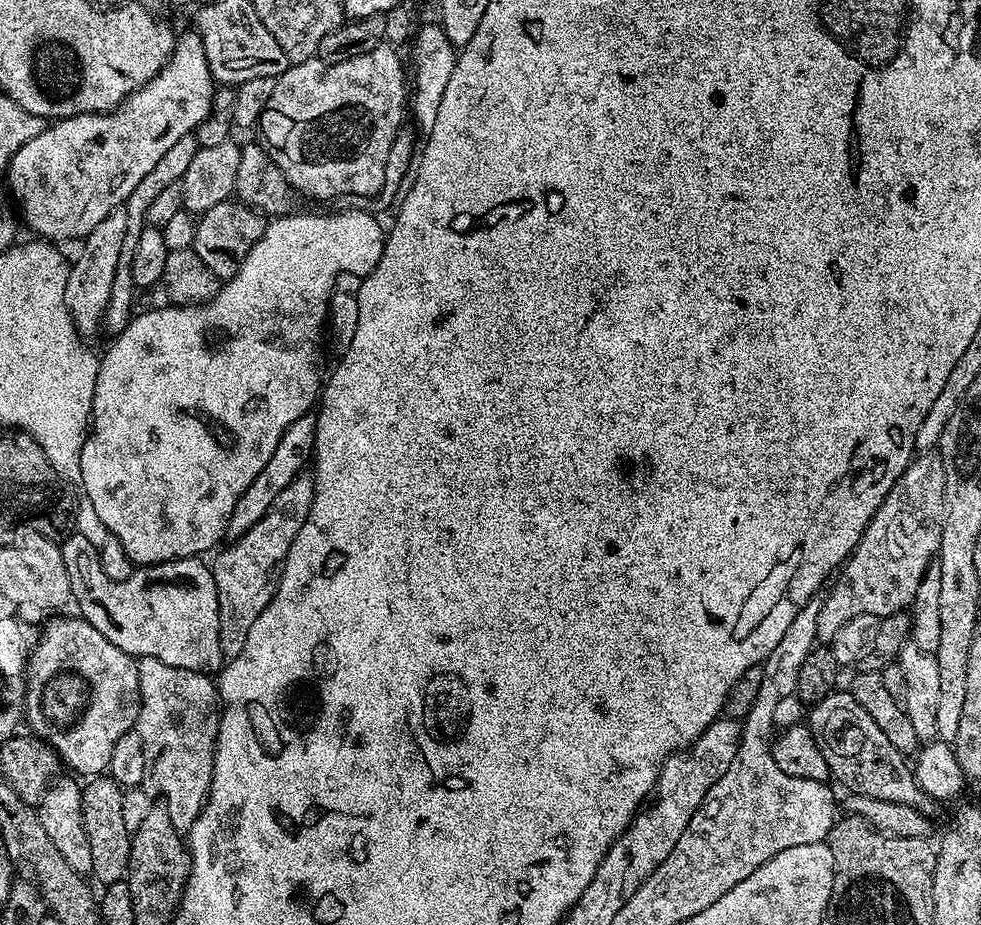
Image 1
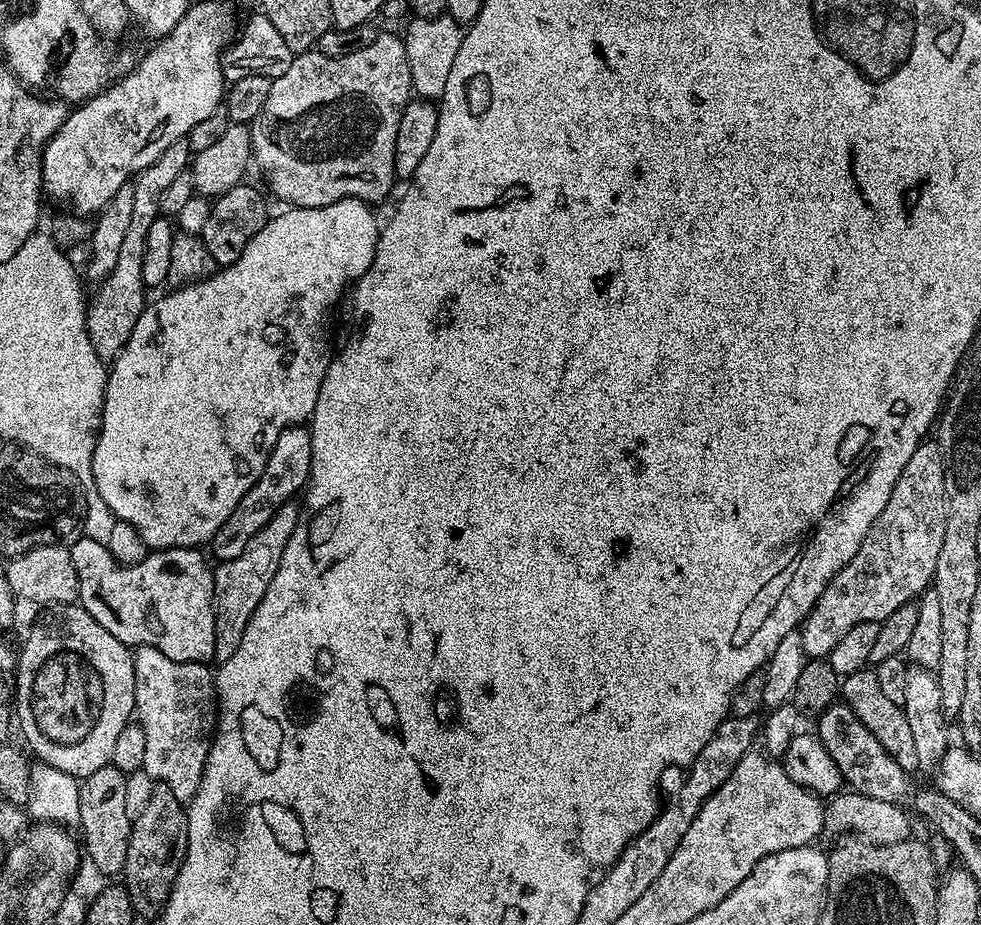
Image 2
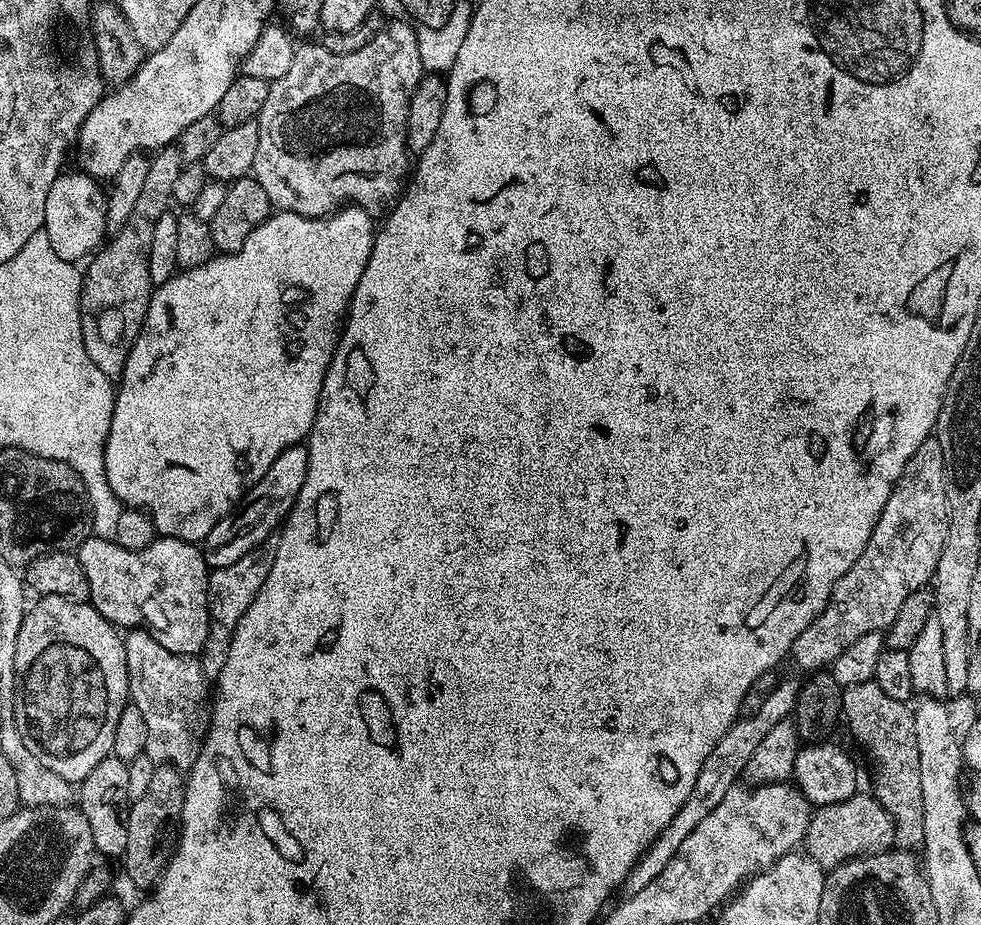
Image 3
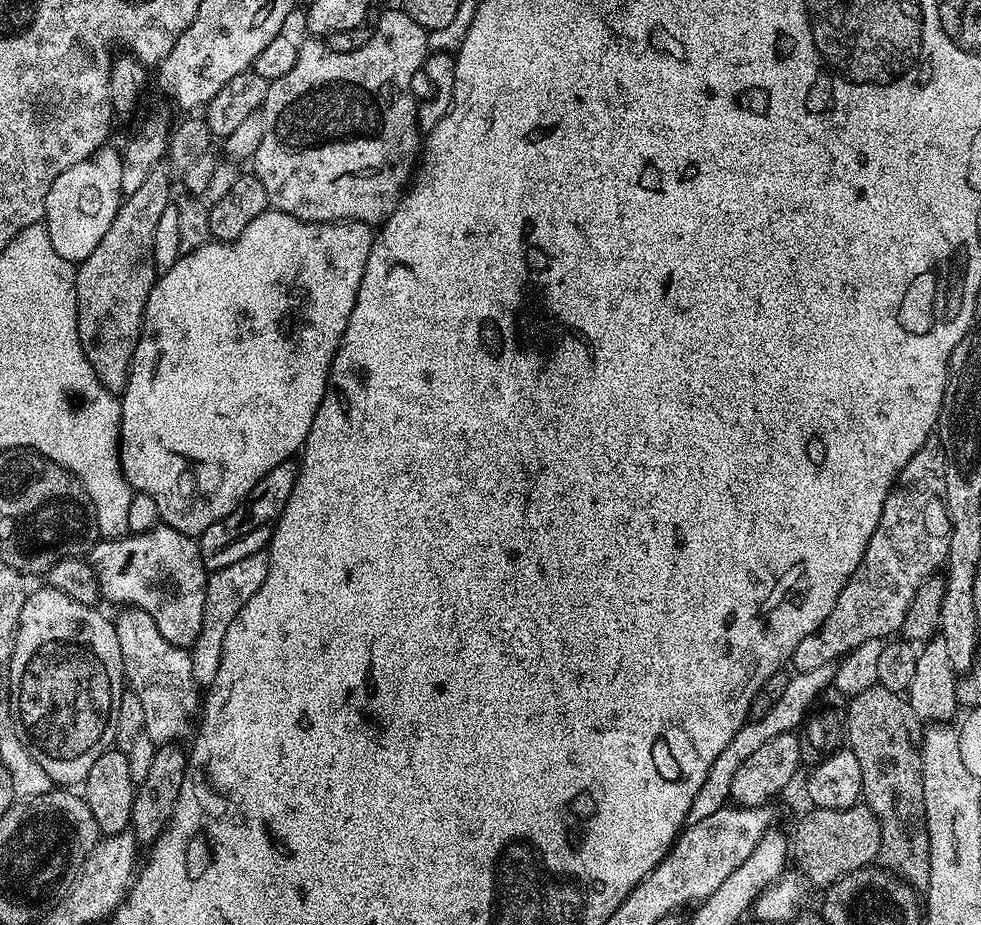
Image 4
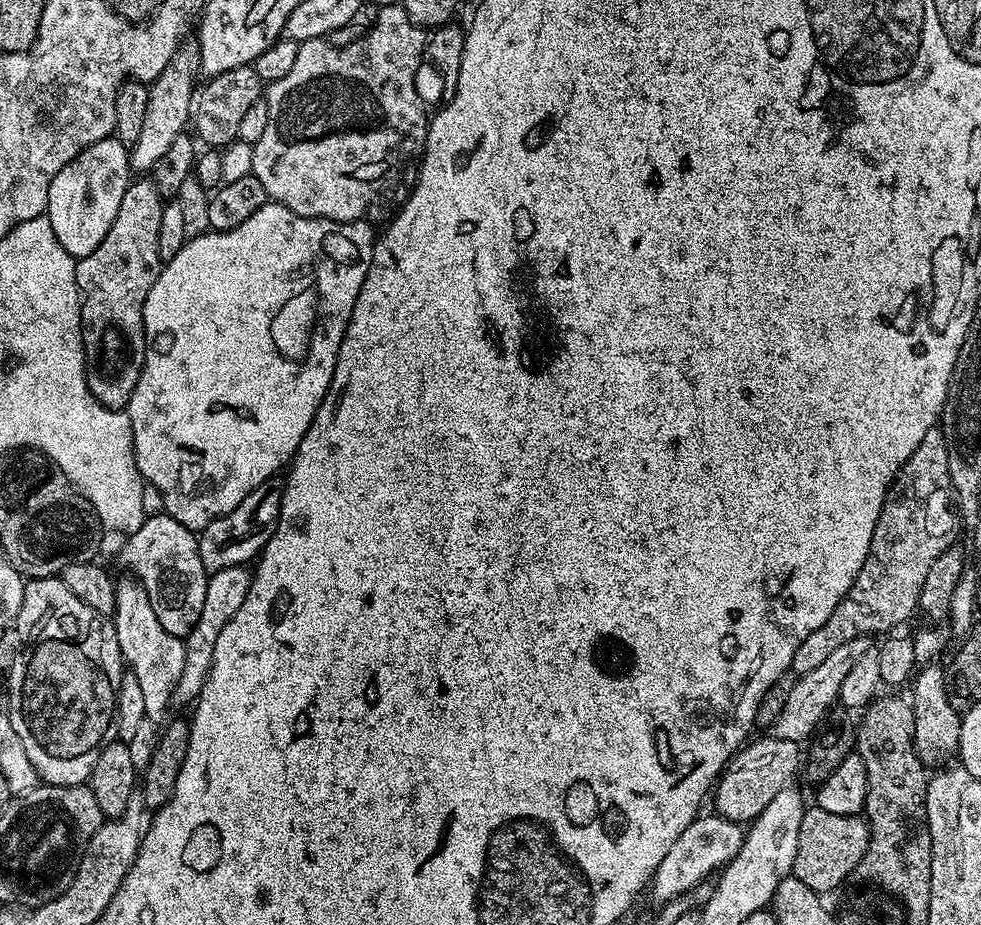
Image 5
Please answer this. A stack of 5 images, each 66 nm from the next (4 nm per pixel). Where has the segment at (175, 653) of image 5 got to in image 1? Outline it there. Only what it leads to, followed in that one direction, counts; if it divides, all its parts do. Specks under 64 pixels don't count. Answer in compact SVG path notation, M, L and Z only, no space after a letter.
M149 656L139 657L136 669L140 713L134 730L142 738L146 754L144 774L147 783L152 783L151 791L164 799L162 806L170 814L170 822L184 834L192 829L208 801L222 707L218 684L207 672L166 666Z

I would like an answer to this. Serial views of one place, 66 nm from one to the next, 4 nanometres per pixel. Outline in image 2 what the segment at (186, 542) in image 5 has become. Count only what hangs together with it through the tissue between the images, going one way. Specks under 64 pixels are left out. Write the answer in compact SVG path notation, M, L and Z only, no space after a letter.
M81 535L70 546L74 574L78 582L78 603L80 607L118 638L118 642L129 646L154 646L174 658L174 662L198 662L212 660L214 638L216 637L216 603L214 602L213 569L204 561L203 551L196 548L162 548L147 553L144 560L134 565L120 564L112 556L107 544L96 542L88 535Z

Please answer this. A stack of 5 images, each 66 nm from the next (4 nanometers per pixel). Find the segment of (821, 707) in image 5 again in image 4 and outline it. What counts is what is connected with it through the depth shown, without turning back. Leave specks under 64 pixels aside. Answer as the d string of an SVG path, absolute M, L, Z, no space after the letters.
M835 663L789 675L786 690L782 690L782 698L778 698L778 702L774 702L774 706L770 706L770 710L762 714L762 718L749 719L748 723L742 726L742 730L738 730L738 734L730 738L730 744L726 746L726 750L722 750L722 754L714 758L714 766L710 766L710 774L706 774L706 782L702 782L702 790L694 794L694 802L688 811L687 823L702 822L702 818L710 818L714 810L725 807L732 794L732 783L734 774L738 774L738 766L742 766L742 762L746 762L746 758L750 758L750 754L755 754L761 746L766 746L770 738L778 738L778 734L796 732L803 725L804 719L808 717L812 703L828 689L835 678Z

